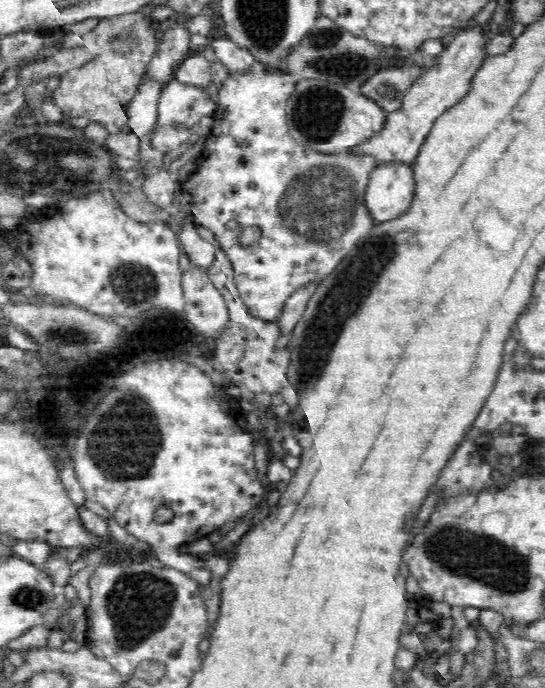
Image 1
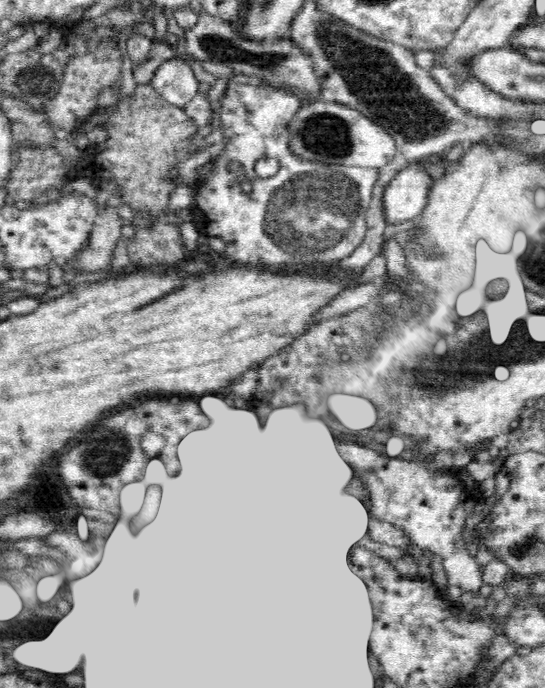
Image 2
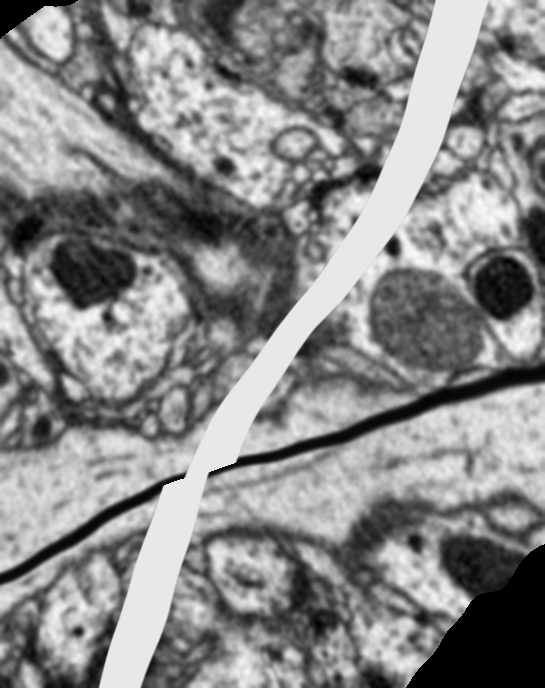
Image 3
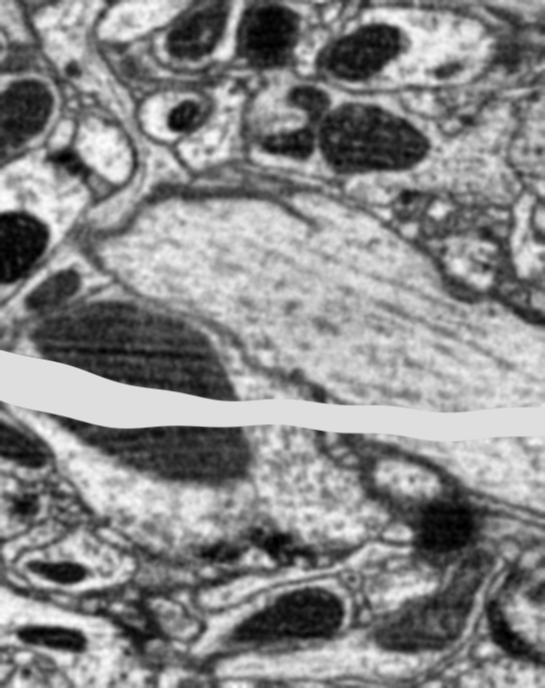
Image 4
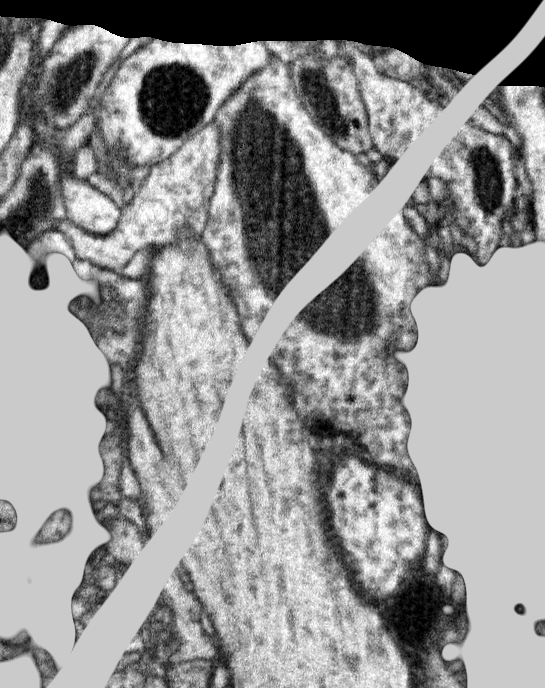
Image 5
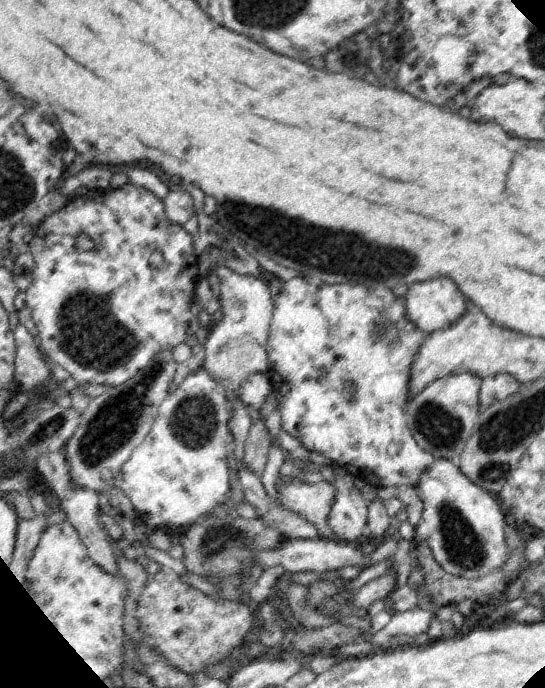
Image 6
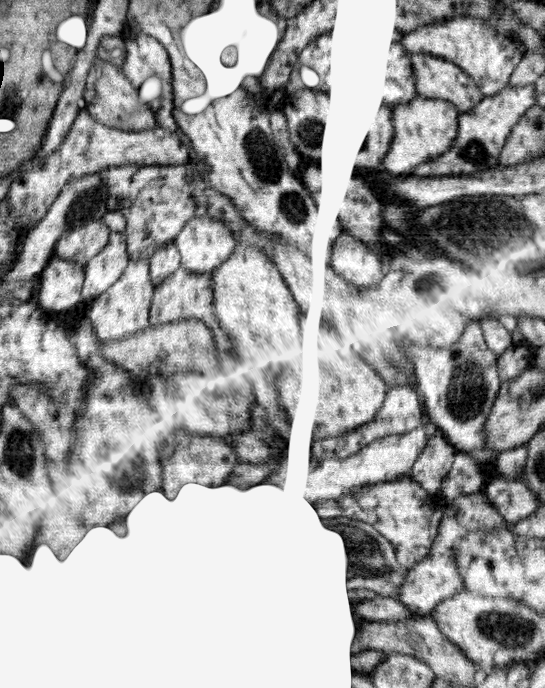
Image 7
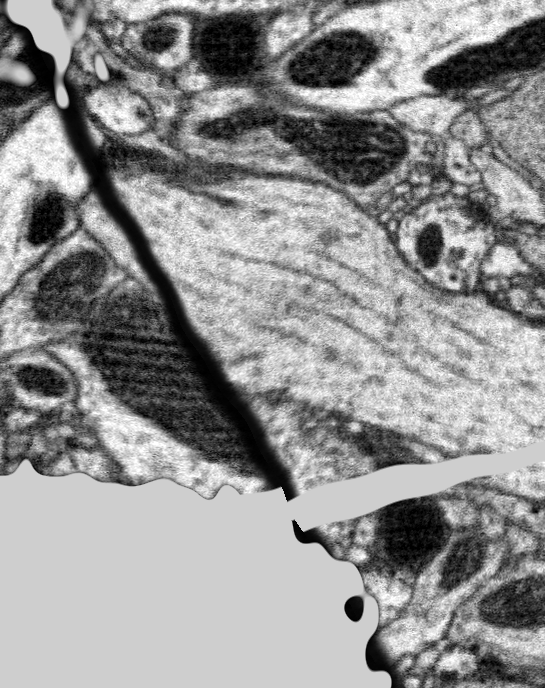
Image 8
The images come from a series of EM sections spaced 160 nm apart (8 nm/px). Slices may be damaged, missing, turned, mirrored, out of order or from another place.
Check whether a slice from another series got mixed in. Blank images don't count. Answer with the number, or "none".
7

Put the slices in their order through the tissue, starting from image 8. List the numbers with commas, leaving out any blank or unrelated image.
8, 4, 5, 2, 3, 1, 6

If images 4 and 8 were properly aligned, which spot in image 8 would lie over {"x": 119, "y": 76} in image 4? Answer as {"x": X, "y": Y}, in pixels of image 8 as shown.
{"x": 83, "y": 71}

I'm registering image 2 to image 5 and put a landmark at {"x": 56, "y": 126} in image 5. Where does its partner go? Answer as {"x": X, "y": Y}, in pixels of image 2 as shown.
{"x": 500, "y": 138}

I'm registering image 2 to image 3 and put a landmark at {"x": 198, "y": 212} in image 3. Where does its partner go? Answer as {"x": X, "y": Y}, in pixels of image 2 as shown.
{"x": 114, "y": 327}

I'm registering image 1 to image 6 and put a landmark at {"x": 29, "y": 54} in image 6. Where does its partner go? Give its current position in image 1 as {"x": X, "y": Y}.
{"x": 239, "y": 683}

